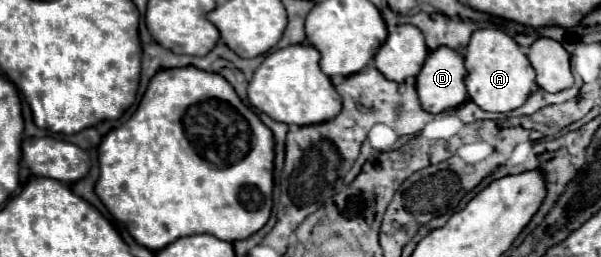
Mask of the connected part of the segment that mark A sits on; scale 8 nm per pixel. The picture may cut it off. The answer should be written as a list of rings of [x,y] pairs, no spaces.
[[[485,28],[471,36],[465,52],[465,84],[469,98],[487,112],[509,112],[519,108],[535,88],[535,72],[521,46],[501,30]]]

